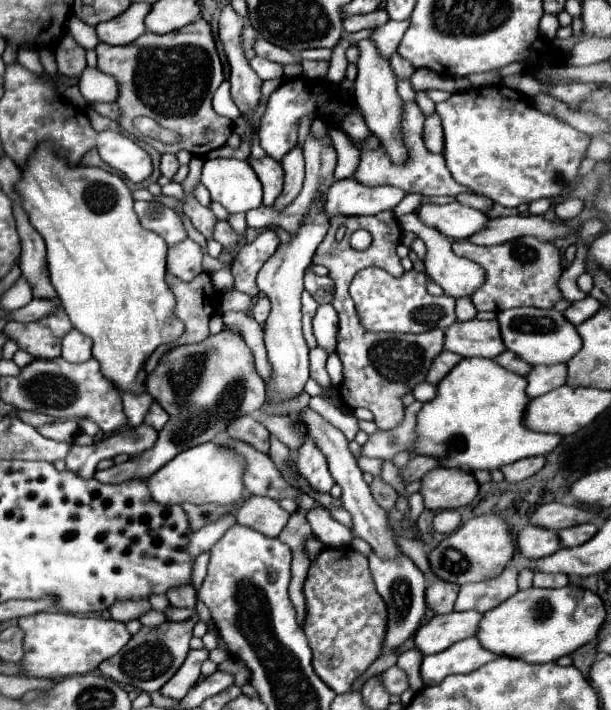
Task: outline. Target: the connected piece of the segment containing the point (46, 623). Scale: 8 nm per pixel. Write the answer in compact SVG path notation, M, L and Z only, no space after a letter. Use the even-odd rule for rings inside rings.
M39 612L33 616L23 616L17 620L19 628L25 632L23 636L23 658L17 662L21 668L23 676L29 678L67 678L67 676L79 676L79 674L89 674L97 670L97 666L117 654L131 638L127 632L125 624L119 624L115 620L105 620L105 618L87 618L87 616L77 616L77 614L65 614L65 612Z

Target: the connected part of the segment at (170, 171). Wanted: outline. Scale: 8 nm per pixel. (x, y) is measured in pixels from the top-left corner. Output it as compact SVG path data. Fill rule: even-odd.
M163 154L161 156L161 174L167 178L173 178L175 172L179 170L179 162L173 154Z

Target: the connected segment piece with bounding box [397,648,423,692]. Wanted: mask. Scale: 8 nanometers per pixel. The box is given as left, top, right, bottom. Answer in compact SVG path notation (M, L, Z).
M415 648L403 652L397 658L397 666L407 674L409 690L413 690L413 692L419 692L423 688L423 682L419 680L419 664L421 664L421 660L423 660L423 656L419 656L419 652L415 652Z

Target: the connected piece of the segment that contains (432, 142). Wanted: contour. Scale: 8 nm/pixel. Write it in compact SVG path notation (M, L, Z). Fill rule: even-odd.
M429 116L425 120L425 130L423 130L423 140L429 152L433 154L443 154L443 130L441 130L441 120L439 116Z

